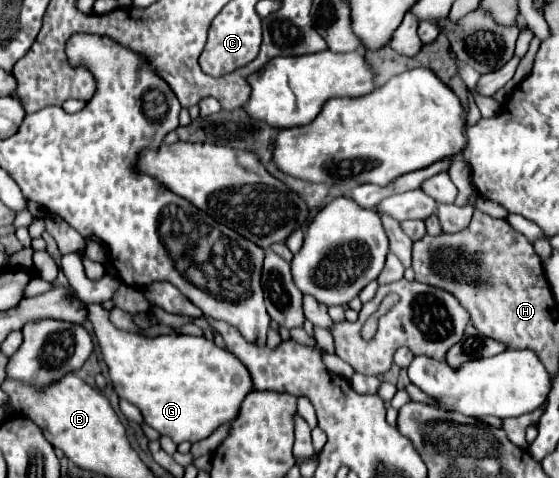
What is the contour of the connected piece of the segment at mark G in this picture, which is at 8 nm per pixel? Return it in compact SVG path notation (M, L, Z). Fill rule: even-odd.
M88 305L88 309L118 397L136 405L144 421L160 435L172 437L174 443L196 443L210 437L220 425L238 417L244 397L254 391L246 365L206 337L146 337L134 331L120 331L112 325L108 309L102 305Z

